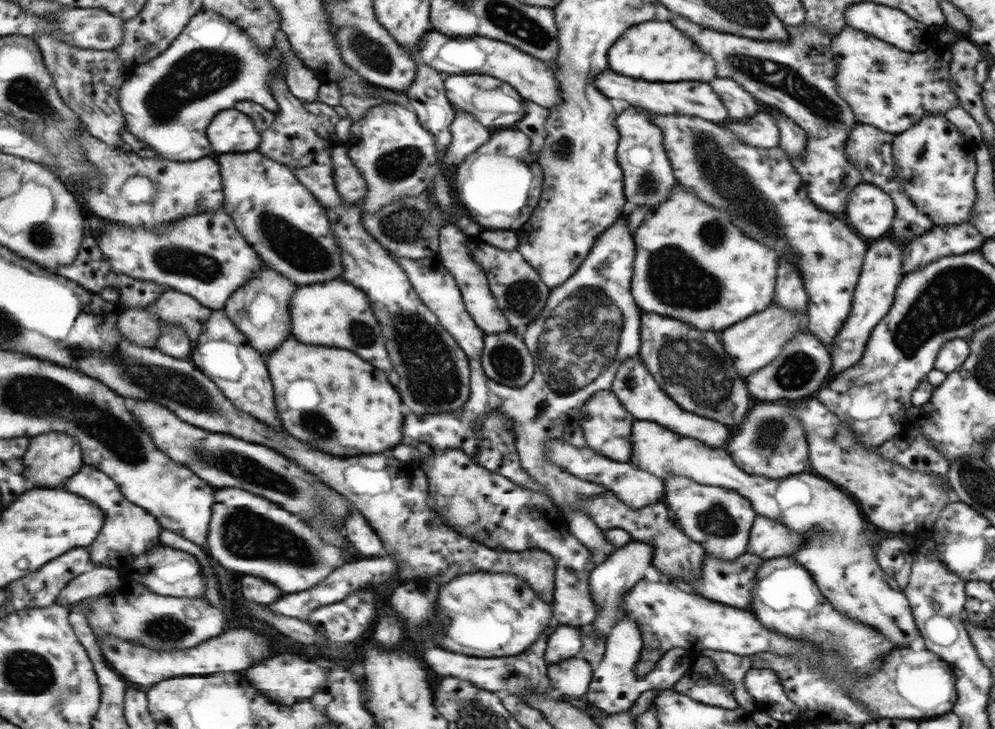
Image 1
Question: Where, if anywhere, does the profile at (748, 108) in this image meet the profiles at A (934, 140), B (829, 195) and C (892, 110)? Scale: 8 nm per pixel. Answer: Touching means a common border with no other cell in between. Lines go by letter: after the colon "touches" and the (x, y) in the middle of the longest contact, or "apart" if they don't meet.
A: apart
B: touches (737, 83)
C: apart

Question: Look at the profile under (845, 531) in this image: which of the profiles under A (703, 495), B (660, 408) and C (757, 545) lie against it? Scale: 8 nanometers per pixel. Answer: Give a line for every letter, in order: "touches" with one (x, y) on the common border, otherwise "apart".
A: touches (715, 486)
B: touches (678, 434)
C: touches (787, 528)

